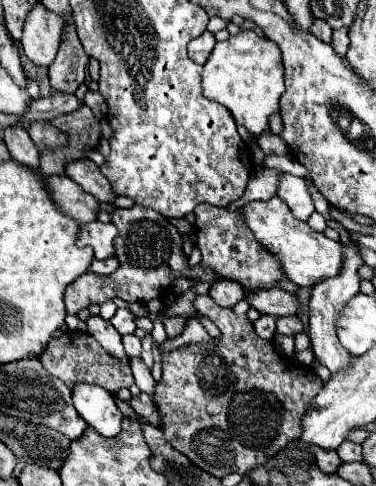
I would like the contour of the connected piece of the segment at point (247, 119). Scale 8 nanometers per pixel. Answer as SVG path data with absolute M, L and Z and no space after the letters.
M242 29L238 35L216 43L202 73L202 87L208 99L228 107L236 123L244 125L250 133L268 131L268 119L280 111L278 99L284 93L282 55L276 43L256 35L252 29Z

